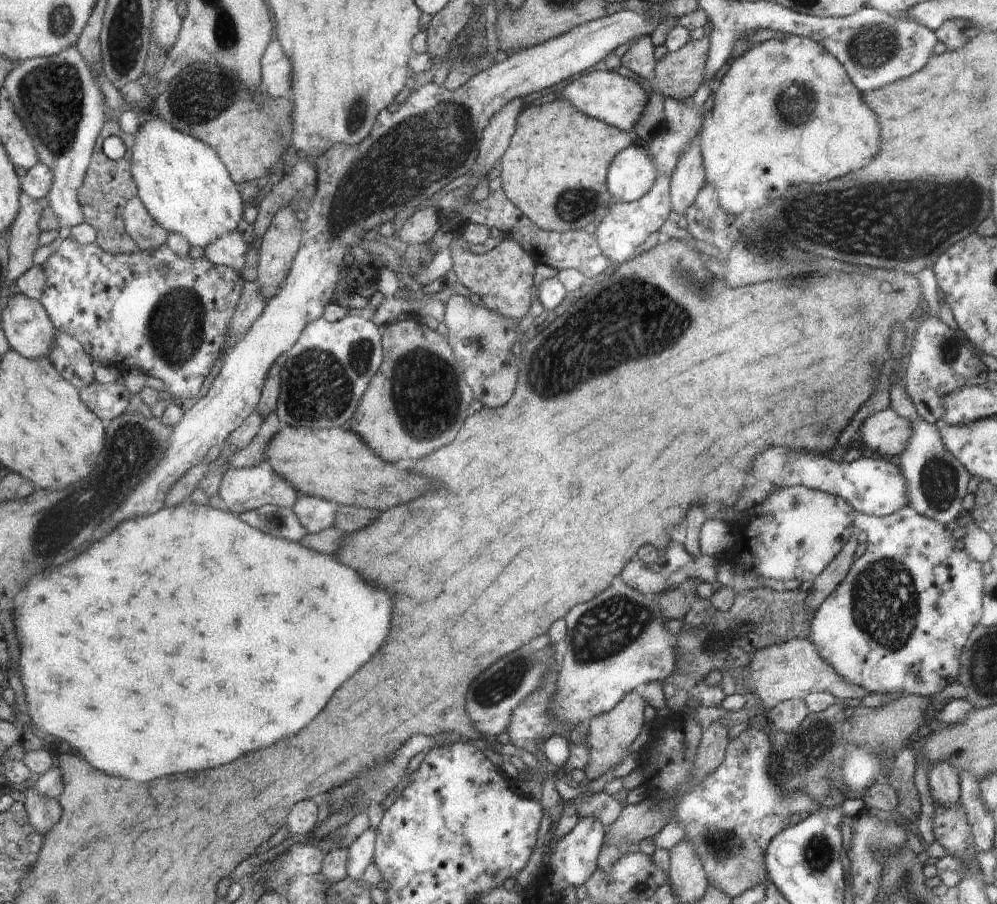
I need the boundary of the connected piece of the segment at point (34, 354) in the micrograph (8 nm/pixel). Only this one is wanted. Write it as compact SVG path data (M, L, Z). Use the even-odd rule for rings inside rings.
M22 292L13 297L6 296L1 323L11 345L25 357L39 359L50 357L57 339L57 326L41 300L30 298Z

